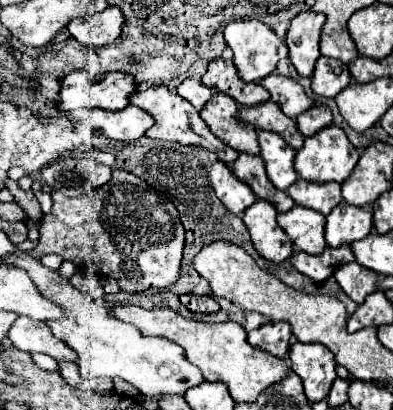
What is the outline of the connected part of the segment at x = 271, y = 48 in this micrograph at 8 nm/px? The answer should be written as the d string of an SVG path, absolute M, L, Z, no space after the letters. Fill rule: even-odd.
M235 21L235 23L229 23L225 27L225 41L235 53L233 63L239 71L239 77L247 83L261 81L263 77L271 75L275 71L277 61L287 57L287 53L289 53L285 41L281 41L275 35L275 31L271 27L267 27L265 23L261 23L261 21Z

